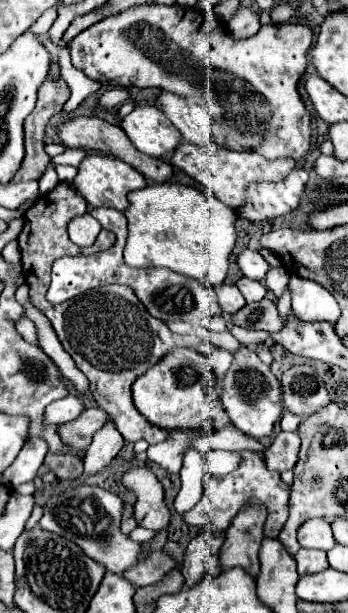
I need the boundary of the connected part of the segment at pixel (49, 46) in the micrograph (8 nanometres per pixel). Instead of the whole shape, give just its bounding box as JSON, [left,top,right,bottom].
[42,38,104,113]

